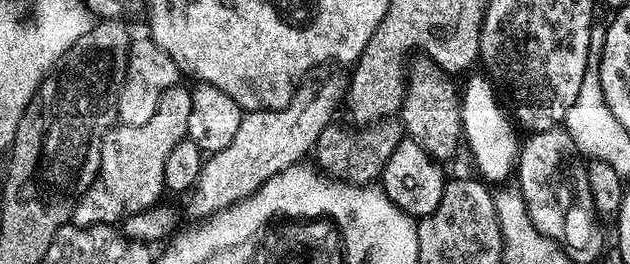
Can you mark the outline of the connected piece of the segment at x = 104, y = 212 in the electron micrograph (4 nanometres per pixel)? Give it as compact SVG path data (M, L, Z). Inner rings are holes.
M177 86L158 100L158 110L142 126L117 123L103 136L98 182L80 195L71 223L82 228L96 224L119 225L126 218L161 203L165 195L166 157L186 139L190 126L191 91Z

